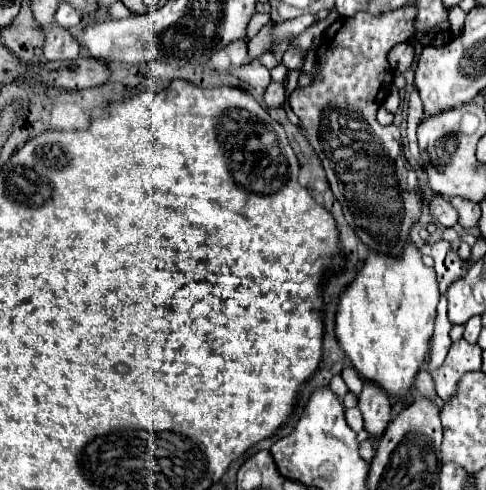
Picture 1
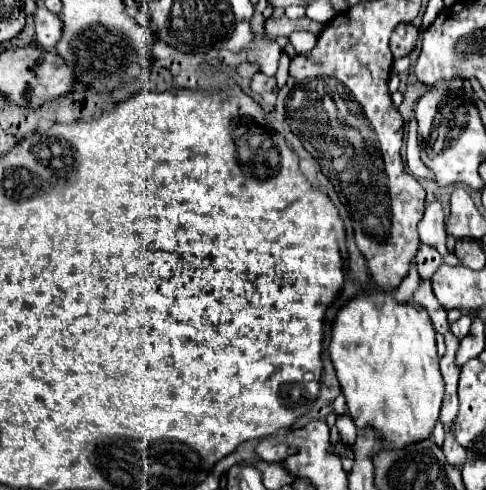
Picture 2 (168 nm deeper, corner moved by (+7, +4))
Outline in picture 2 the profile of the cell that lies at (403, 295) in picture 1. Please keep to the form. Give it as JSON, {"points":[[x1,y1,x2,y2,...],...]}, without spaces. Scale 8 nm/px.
{"points":[[380,289,348,299,346,305,338,309,332,323,330,357,338,373,342,393,346,395,348,411,358,429,372,425,390,447,404,447,430,437,440,413,444,381,438,369,436,331,424,307,418,307,414,301,398,303,394,293,384,293]]}

